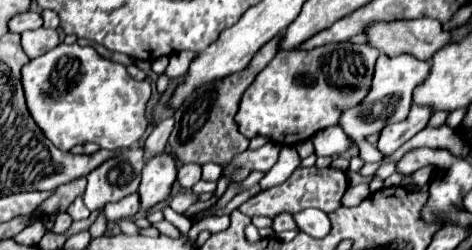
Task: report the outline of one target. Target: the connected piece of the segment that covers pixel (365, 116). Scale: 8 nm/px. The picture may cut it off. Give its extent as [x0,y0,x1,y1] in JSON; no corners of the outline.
[338,54,430,146]

